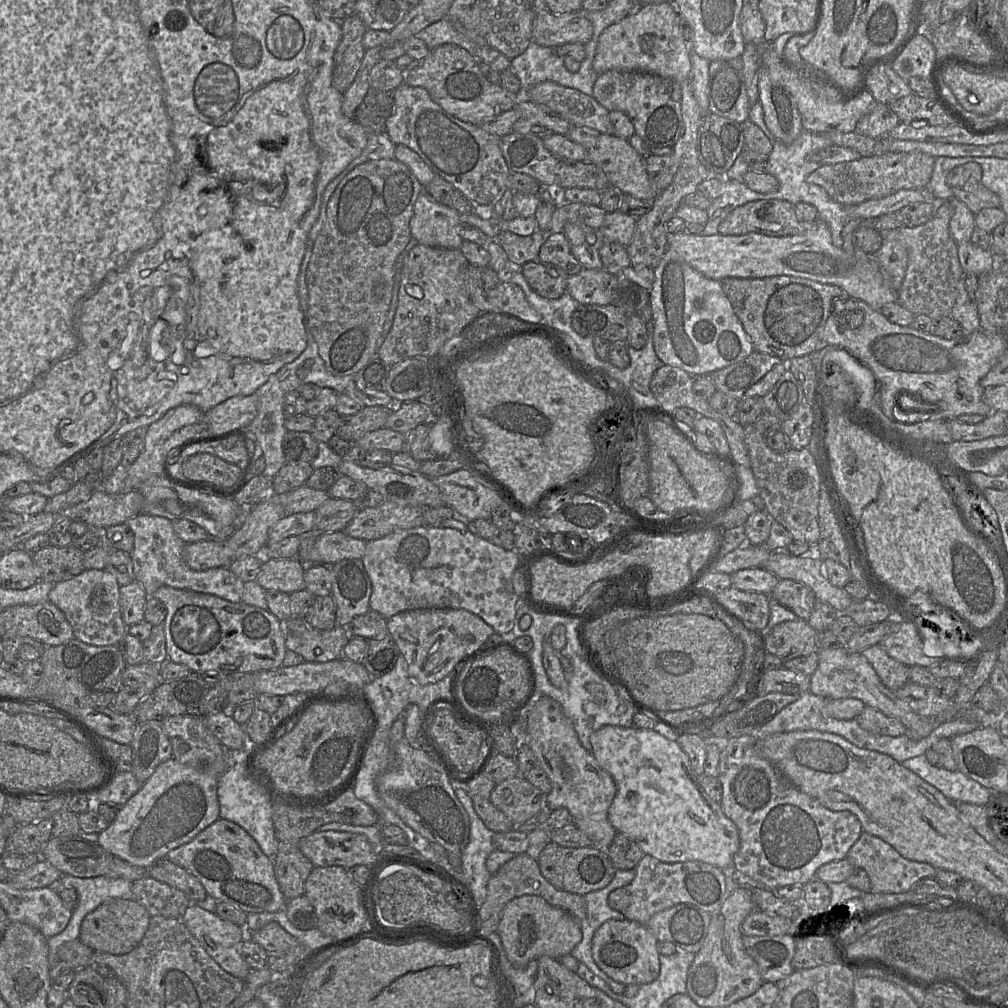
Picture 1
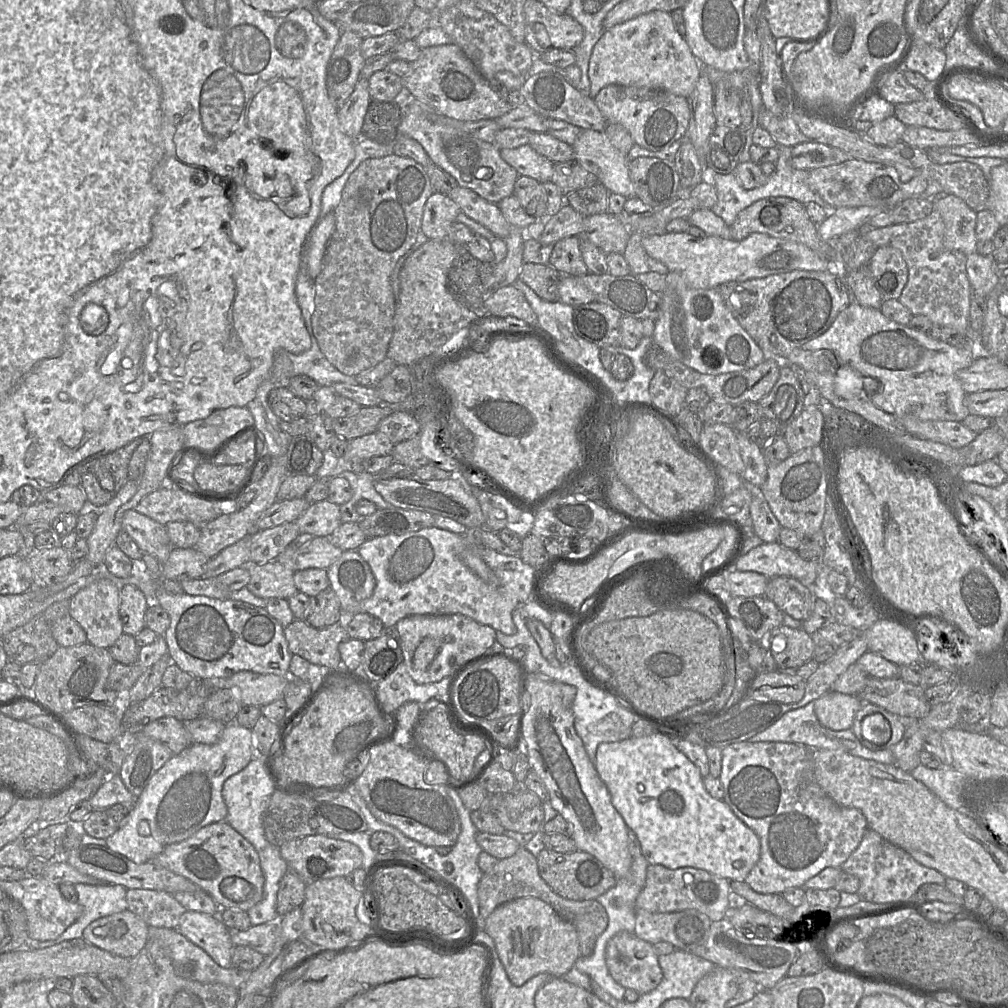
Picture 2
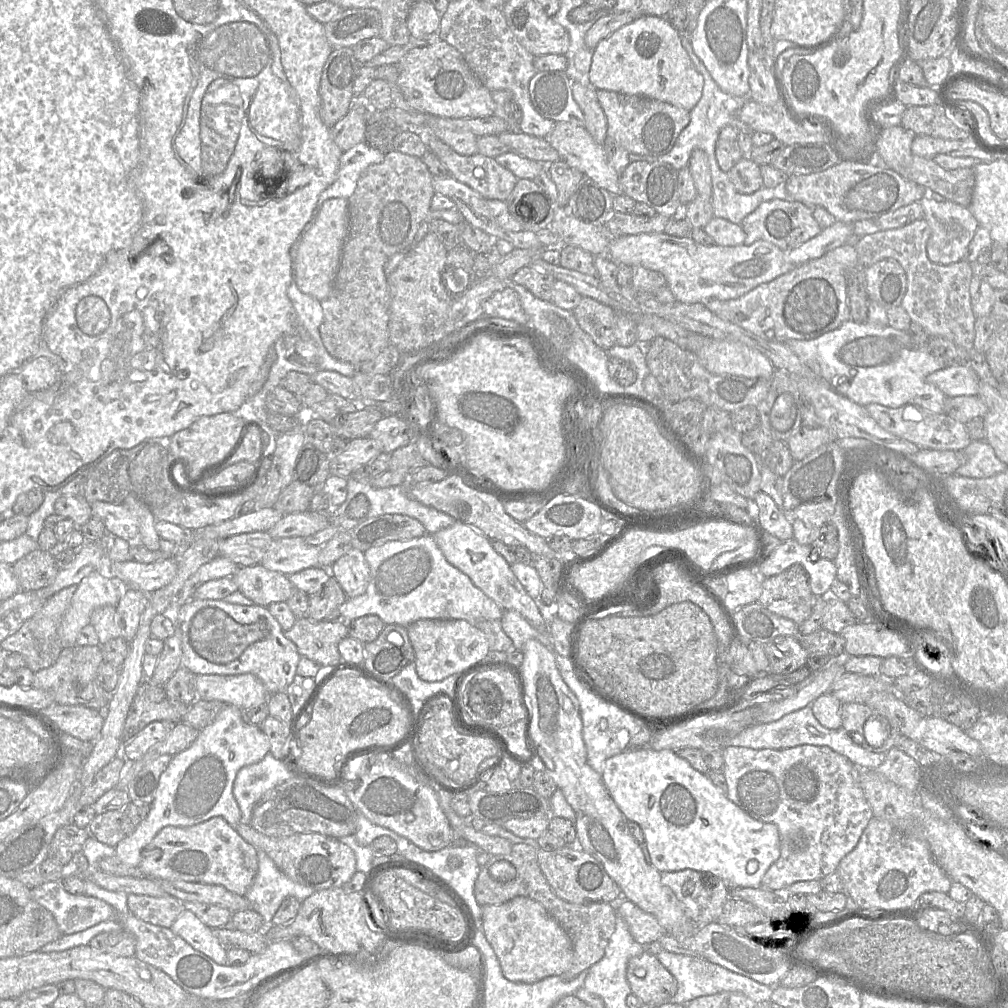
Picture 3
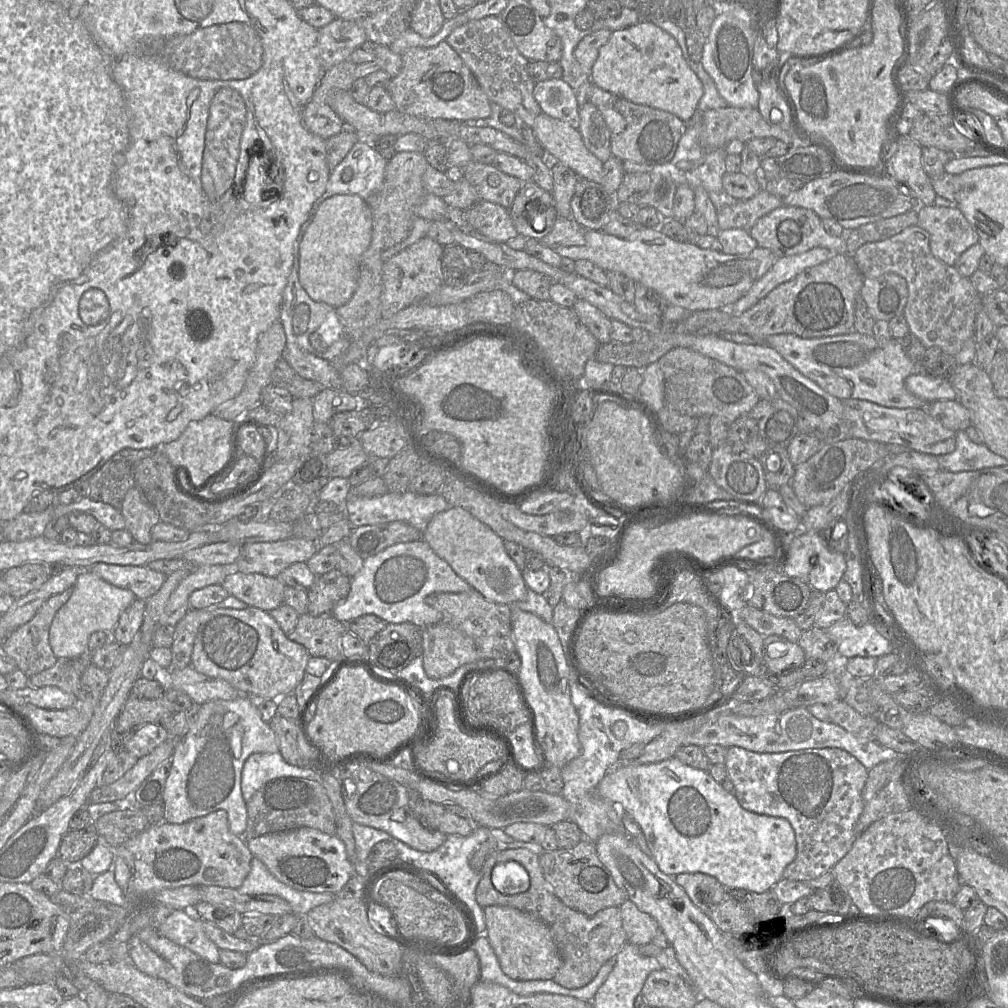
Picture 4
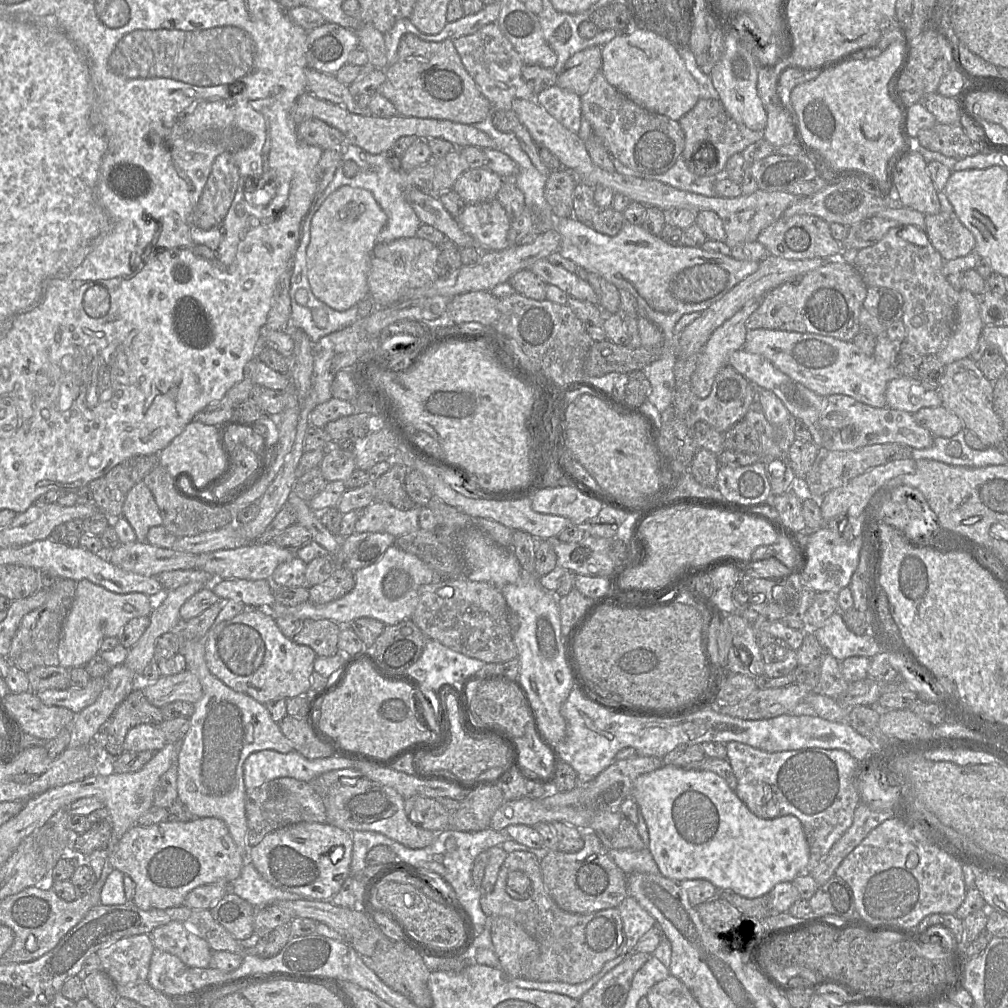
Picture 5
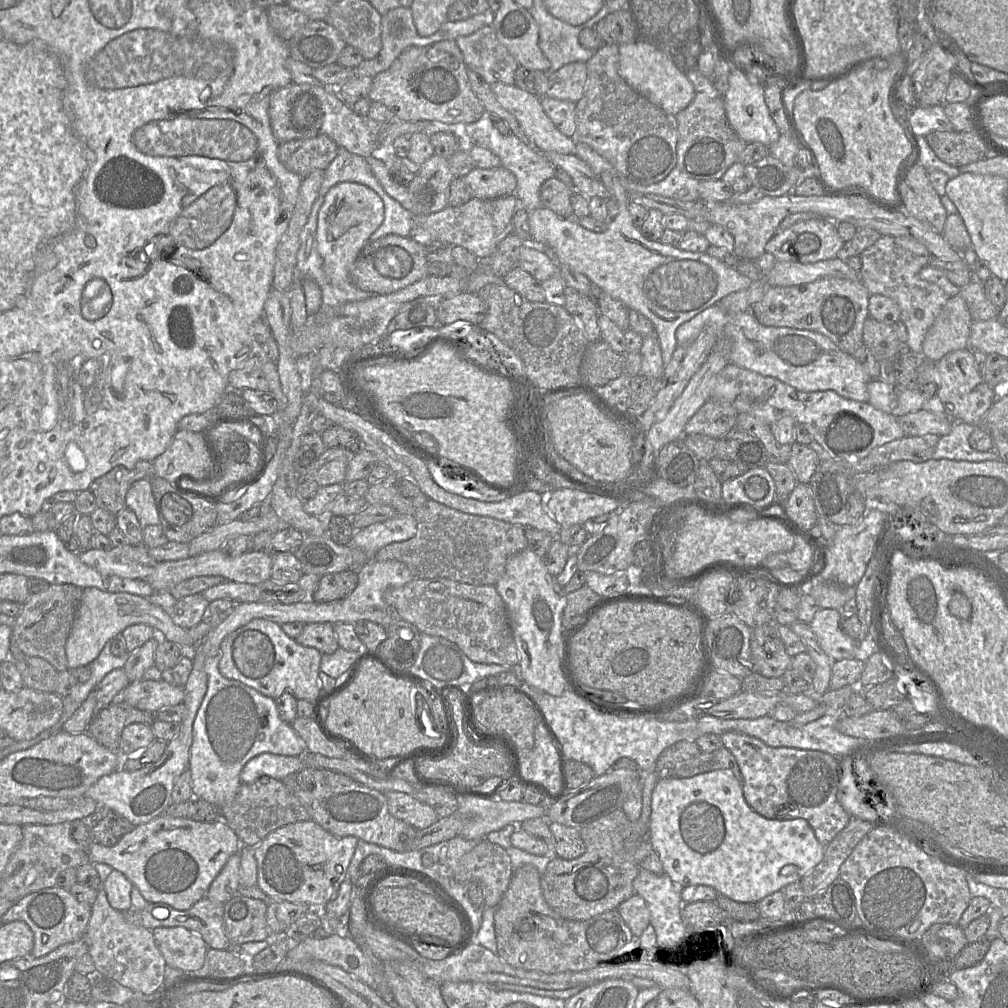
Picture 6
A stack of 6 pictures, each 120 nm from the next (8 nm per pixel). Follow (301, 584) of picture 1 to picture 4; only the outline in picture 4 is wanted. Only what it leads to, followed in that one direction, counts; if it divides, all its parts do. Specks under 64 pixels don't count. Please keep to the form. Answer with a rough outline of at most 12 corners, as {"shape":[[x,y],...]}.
{"shape":[[229,569],[221,585],[249,607],[271,612],[284,603],[276,577]]}

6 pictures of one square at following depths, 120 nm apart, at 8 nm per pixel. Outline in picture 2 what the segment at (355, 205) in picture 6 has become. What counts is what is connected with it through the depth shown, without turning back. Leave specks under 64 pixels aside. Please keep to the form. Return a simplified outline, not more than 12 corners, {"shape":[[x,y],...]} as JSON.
{"shape":[[333,212],[319,217],[305,243],[304,261],[314,280],[335,229]]}

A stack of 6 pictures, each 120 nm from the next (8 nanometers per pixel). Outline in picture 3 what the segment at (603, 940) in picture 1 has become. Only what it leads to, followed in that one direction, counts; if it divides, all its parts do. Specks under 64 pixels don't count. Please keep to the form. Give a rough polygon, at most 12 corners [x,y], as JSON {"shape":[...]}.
{"shape":[[648,951],[629,960],[632,993],[647,1007],[671,1003],[677,980]]}

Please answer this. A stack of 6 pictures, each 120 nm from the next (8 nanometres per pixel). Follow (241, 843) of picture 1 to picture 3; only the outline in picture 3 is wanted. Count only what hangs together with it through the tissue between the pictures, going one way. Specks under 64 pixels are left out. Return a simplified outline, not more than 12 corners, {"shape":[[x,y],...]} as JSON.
{"shape":[[222,817],[167,826],[142,876],[221,885],[244,896],[257,849]]}

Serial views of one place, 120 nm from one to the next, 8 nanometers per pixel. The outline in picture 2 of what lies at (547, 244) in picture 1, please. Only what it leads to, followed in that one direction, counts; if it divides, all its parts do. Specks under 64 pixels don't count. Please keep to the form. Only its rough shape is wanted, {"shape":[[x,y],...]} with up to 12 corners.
{"shape":[[579,237],[556,242],[549,265],[563,275],[586,275]]}

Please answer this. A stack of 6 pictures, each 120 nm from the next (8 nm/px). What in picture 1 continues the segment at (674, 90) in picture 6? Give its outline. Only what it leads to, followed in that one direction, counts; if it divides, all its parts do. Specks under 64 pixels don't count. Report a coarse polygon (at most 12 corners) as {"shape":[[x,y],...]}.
{"shape":[[673,3],[637,7],[600,35],[593,69],[681,83],[691,46]]}

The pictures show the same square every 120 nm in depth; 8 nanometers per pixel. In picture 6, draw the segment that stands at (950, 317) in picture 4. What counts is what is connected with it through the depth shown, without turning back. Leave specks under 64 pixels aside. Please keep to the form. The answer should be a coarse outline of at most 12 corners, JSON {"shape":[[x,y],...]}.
{"shape":[[881,236],[860,255],[869,293],[894,300],[922,356],[949,296],[920,278],[927,248]]}

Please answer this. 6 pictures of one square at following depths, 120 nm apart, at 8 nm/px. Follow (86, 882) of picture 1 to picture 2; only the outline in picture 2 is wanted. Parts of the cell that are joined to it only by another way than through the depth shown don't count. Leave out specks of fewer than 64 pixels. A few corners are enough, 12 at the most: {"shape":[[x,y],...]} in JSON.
{"shape":[[78,883],[80,917],[47,948],[81,938],[91,922],[128,909],[122,885]]}

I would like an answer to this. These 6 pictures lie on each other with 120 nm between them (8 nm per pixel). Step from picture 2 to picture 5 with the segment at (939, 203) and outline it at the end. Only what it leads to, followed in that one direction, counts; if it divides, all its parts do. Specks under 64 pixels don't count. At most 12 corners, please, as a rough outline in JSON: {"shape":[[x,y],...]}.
{"shape":[[954,211],[925,215],[925,232],[944,261],[974,250]]}

